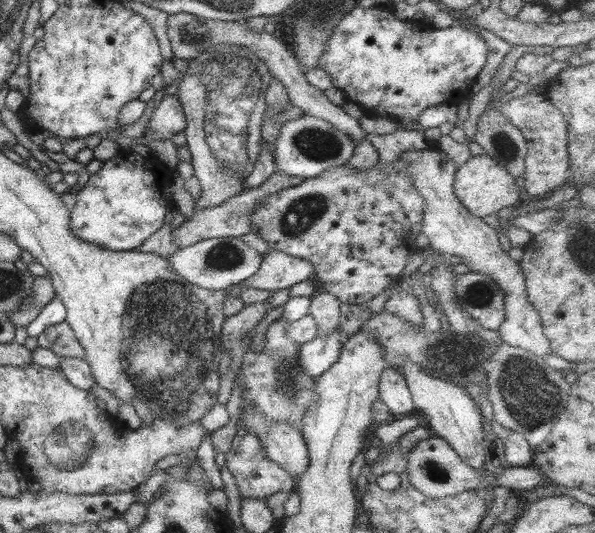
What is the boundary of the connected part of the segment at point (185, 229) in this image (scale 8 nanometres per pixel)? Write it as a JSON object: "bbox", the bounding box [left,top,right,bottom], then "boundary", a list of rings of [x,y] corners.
{"bbox":[172,171,304,249],"boundary":[[[276,171],[266,182],[262,182],[259,188],[244,190],[233,198],[226,200],[222,205],[193,211],[193,216],[184,222],[178,229],[172,230],[172,242],[183,249],[186,246],[196,244],[202,240],[221,237],[242,237],[251,232],[251,219],[259,203],[262,203],[270,194],[278,193],[280,190],[299,185],[304,179],[290,176],[282,171]]]}

